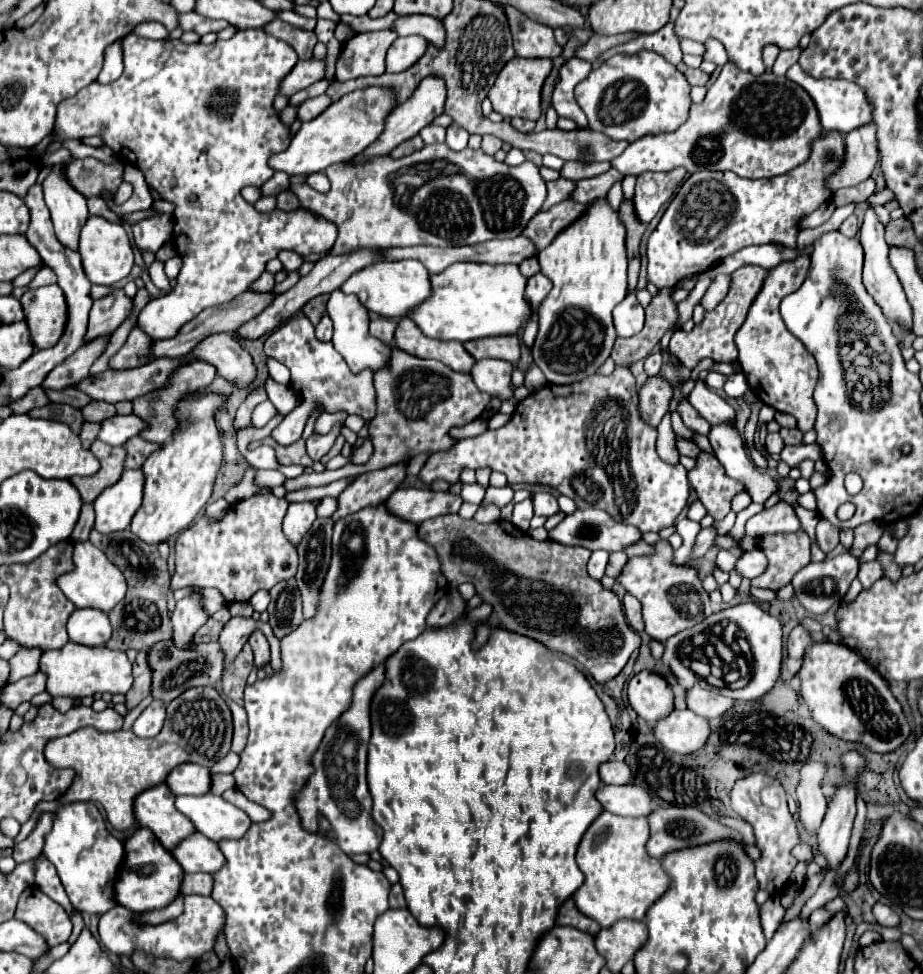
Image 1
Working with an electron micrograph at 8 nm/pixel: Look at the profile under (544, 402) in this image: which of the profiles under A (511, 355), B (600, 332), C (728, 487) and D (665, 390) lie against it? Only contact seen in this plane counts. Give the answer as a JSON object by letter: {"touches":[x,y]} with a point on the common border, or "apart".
{"A":"apart","B":{"touches":[571,382]},"C":{"touches":[688,481]},"D":{"touches":[640,414]}}

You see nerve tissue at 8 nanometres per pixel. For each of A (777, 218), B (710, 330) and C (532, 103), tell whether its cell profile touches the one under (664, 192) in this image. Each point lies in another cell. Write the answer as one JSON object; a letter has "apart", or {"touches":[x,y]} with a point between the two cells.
{"A":{"touches":[678,190]},"B":"apart","C":"apart"}

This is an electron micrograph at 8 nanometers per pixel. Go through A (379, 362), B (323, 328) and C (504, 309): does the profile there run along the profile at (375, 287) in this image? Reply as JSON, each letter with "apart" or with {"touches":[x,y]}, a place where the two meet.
{"A":{"touches":[355,296]},"B":"apart","C":{"touches":[426,298]}}

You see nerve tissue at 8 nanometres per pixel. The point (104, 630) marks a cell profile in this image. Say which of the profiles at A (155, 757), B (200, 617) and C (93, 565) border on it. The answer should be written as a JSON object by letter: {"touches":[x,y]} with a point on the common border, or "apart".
{"A":"apart","B":"apart","C":{"touches":[93,608]}}

